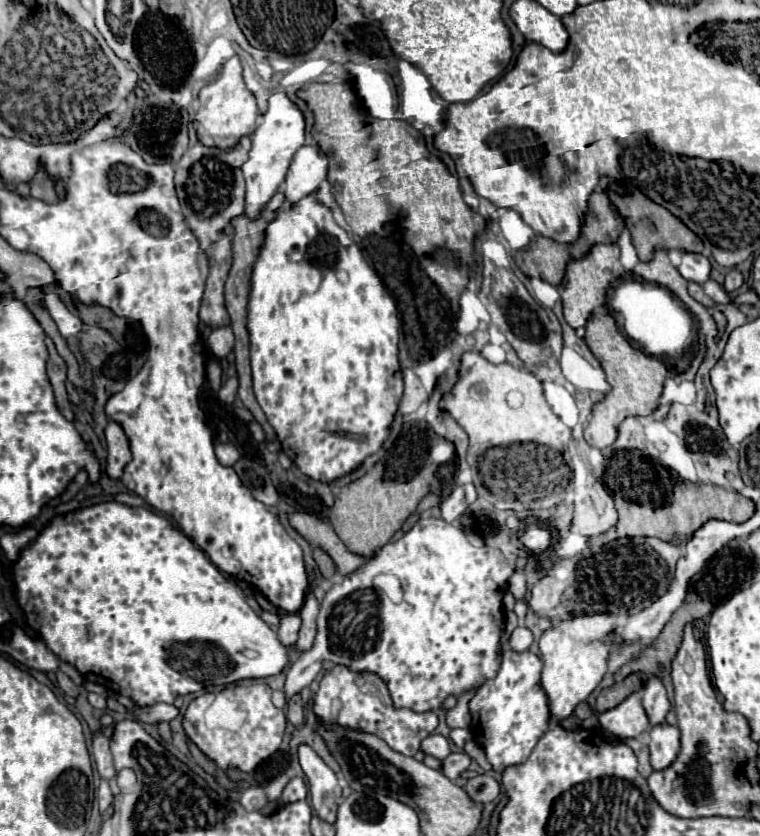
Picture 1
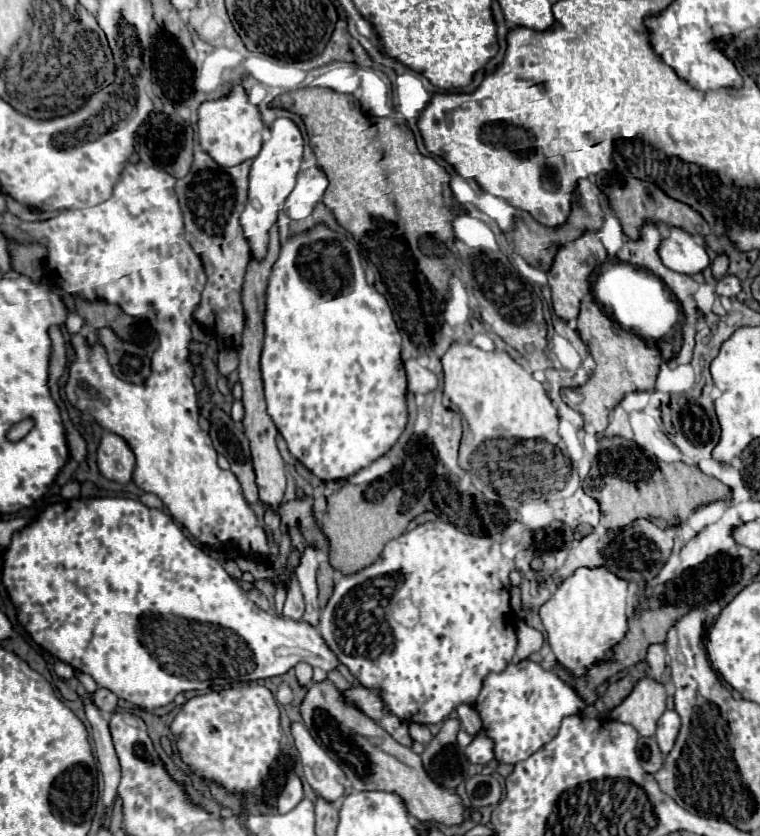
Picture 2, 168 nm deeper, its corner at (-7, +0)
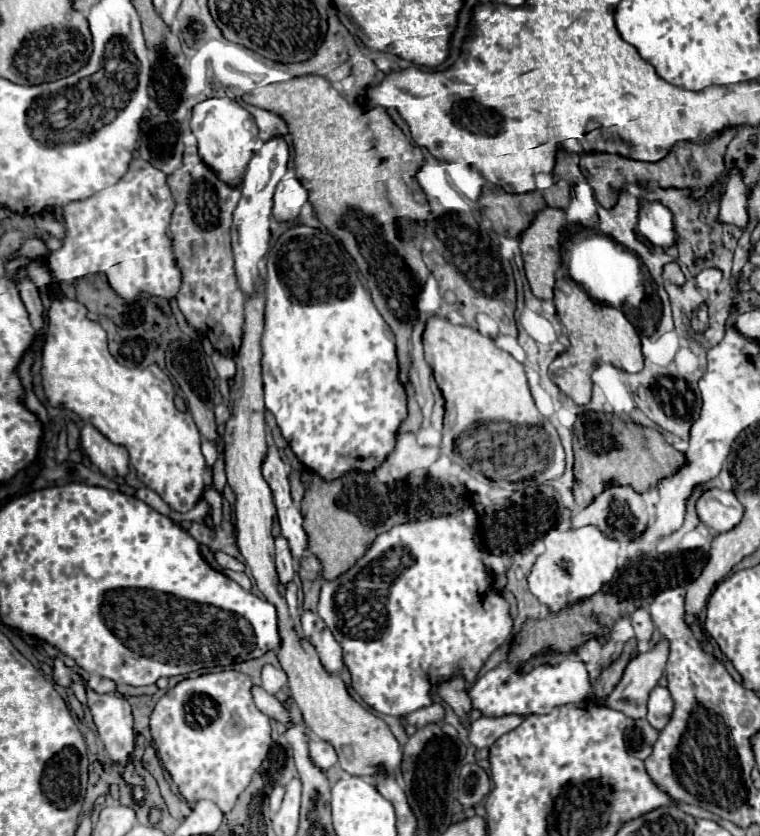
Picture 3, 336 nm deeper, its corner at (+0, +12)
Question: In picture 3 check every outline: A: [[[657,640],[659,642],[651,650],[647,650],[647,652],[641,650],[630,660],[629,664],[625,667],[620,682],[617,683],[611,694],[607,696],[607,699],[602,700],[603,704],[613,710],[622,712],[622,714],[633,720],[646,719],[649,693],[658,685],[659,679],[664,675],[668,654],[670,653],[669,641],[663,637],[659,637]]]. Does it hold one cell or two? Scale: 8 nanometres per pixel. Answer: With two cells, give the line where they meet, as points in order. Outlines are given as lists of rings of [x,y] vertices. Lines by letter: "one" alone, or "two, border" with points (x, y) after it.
A: one

